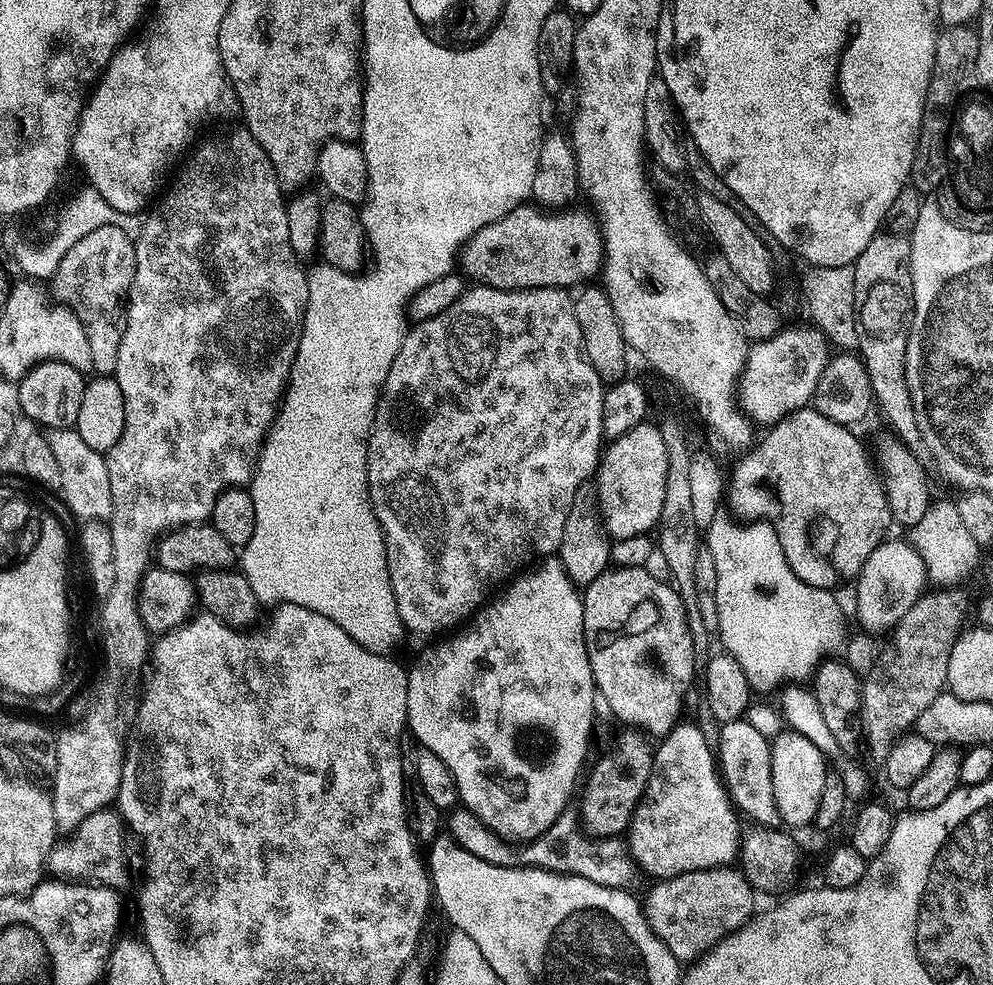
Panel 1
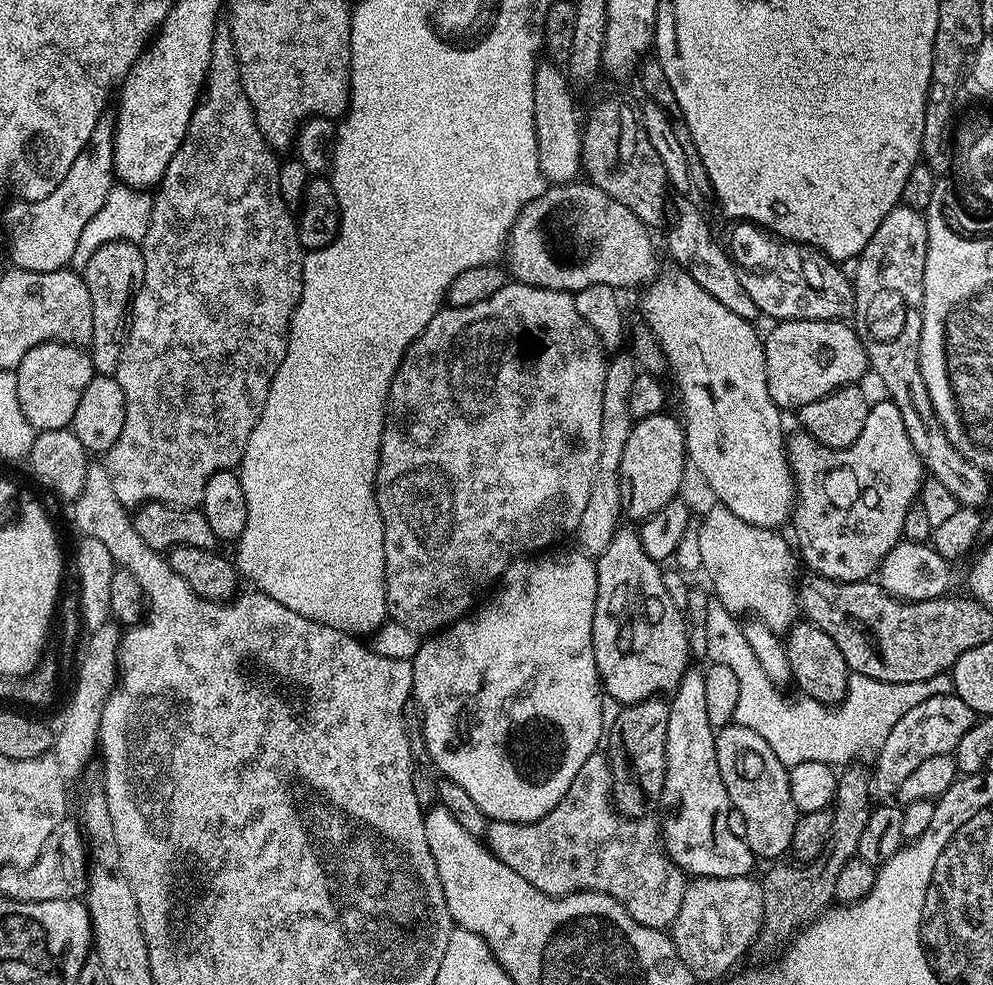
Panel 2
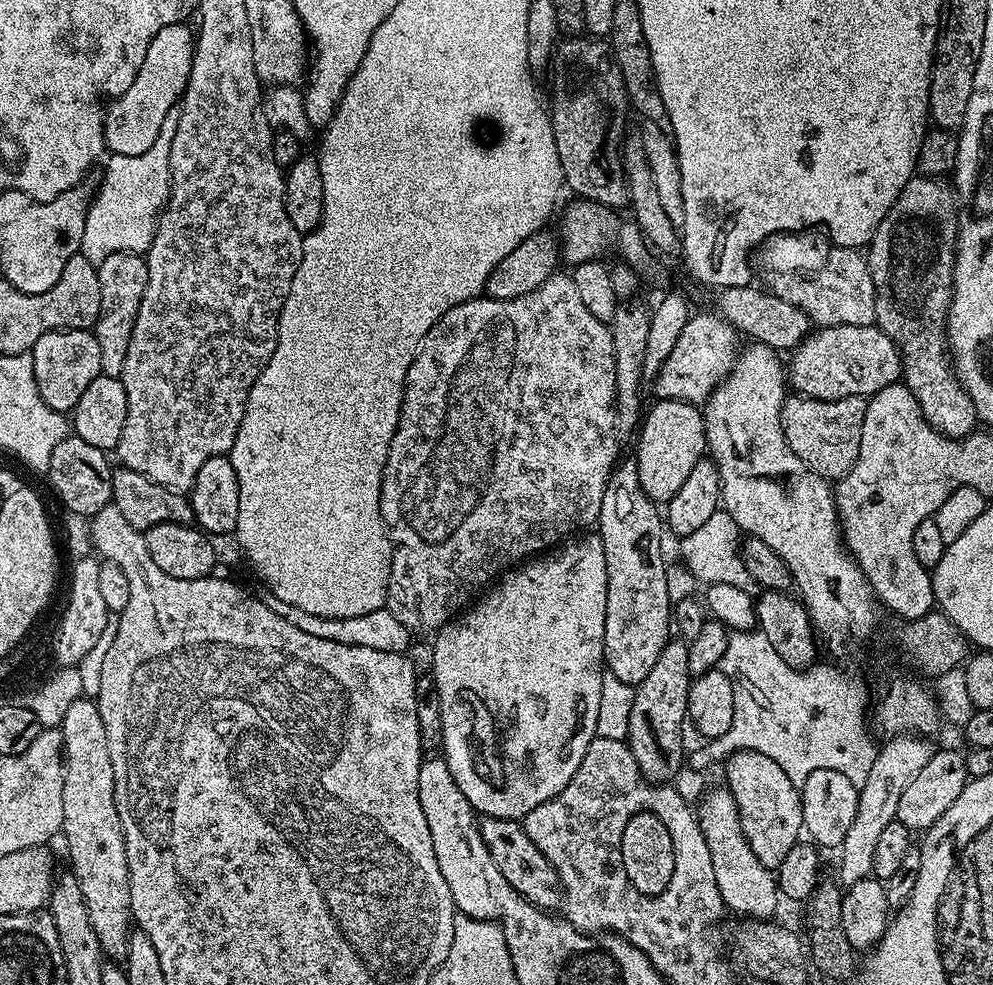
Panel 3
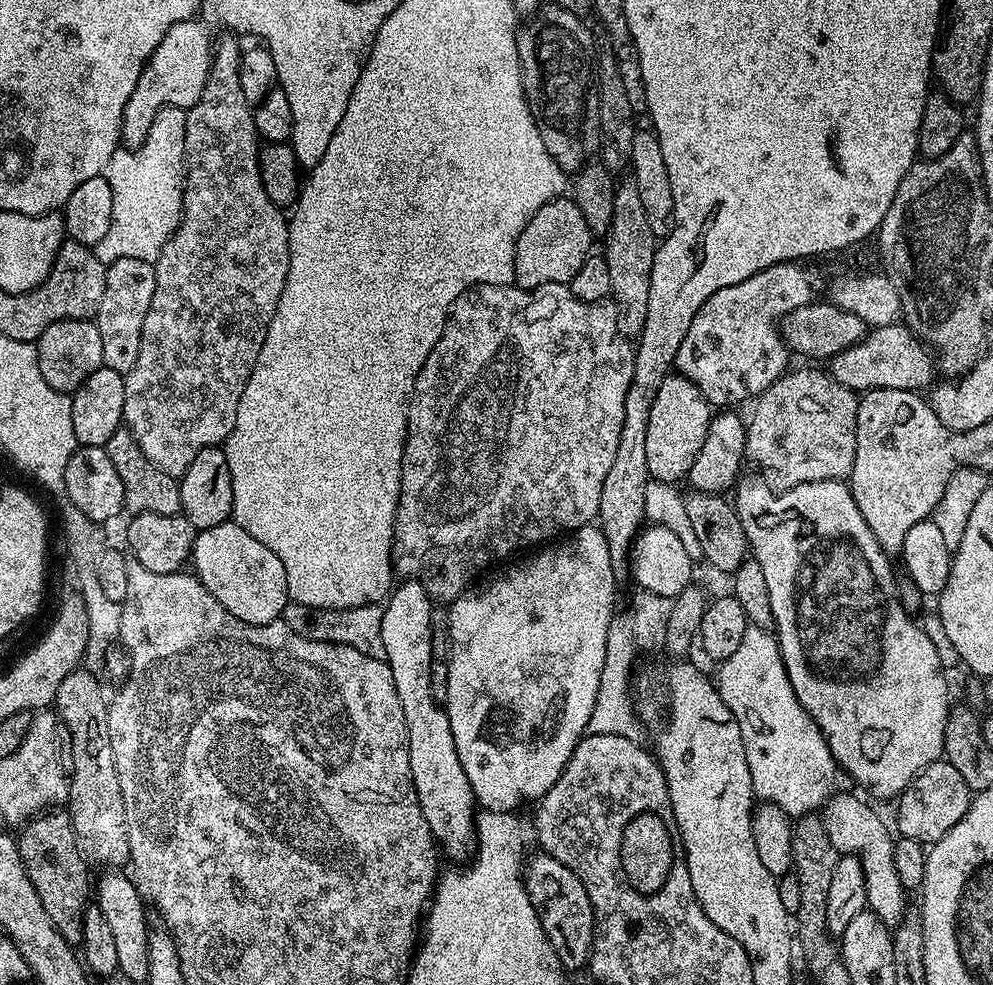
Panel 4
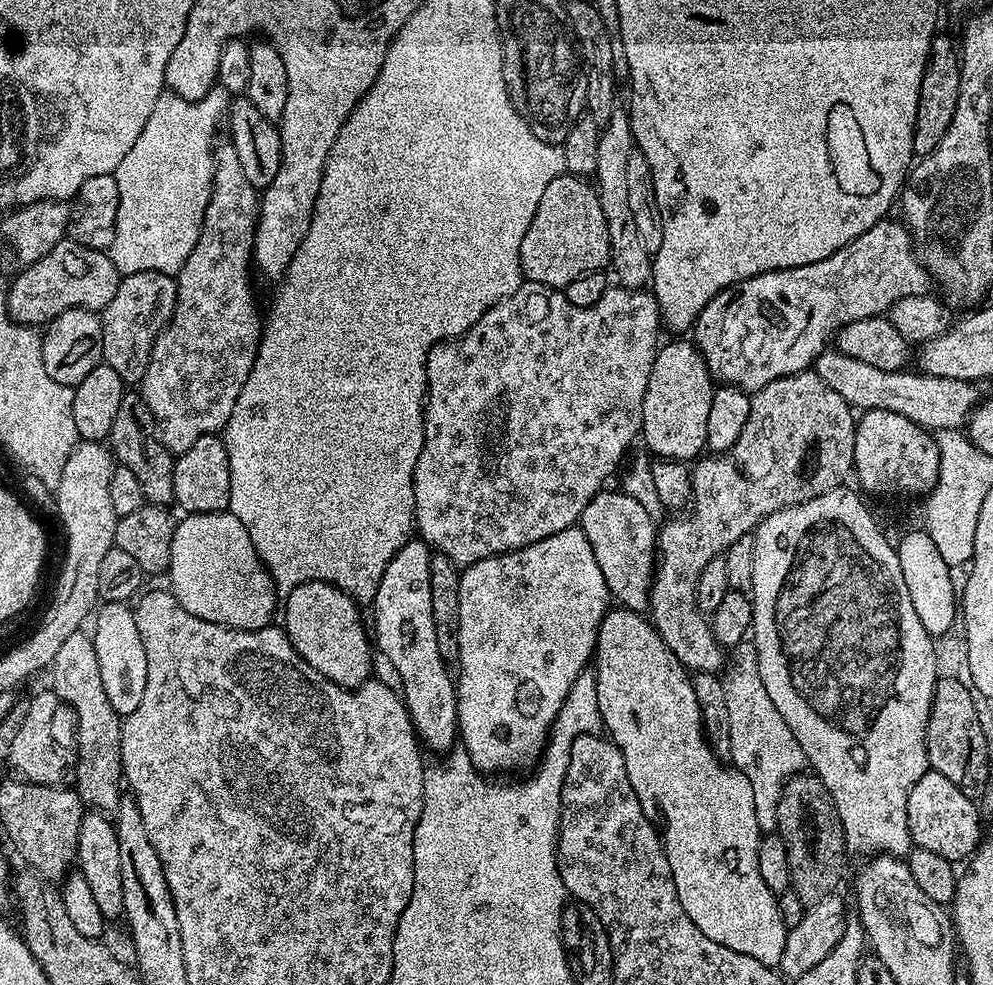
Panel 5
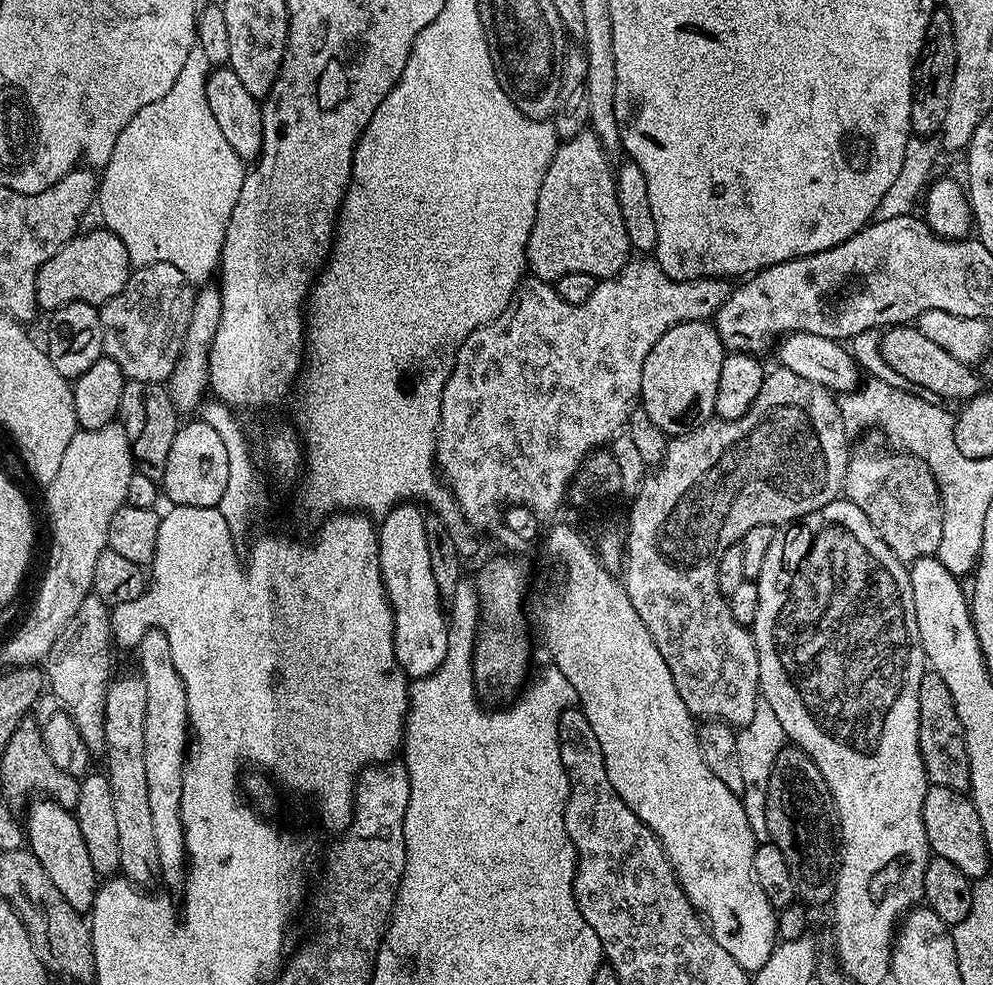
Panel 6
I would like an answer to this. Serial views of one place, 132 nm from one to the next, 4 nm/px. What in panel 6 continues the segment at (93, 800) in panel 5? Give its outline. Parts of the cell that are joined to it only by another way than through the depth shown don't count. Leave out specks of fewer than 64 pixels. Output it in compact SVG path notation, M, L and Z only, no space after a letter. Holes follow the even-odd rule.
M89 594L78 606L78 614L66 622L66 630L58 634L58 642L48 651L46 657L46 680L51 695L55 696L59 707L72 715L79 743L85 744L89 753L104 752L106 738L106 694L113 679L112 672L112 617L109 605L94 594Z

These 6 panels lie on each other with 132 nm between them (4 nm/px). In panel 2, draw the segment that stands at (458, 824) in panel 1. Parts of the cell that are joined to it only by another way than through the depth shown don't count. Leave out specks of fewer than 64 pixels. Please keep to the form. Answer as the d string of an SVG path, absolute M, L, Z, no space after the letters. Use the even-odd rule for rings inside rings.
M596 751L586 762L582 762L582 770L574 774L574 782L570 790L538 822L515 824L494 820L484 831L483 839L492 855L498 857L503 864L510 866L530 886L542 890L551 896L568 896L571 892L601 892L614 898L642 926L671 929L674 918L678 918L678 910L682 906L684 892L689 886L686 874L673 860L668 859L662 843L662 828L652 821L651 815L629 818L620 815L612 803L613 765L608 765L609 757L603 751Z

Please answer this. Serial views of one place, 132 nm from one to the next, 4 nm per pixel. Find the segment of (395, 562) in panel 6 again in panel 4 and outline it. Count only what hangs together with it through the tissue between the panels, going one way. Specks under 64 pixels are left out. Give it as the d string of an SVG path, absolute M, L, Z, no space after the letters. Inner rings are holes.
M404 580L401 585L396 593L393 591L387 597L383 605L382 646L390 674L394 674L394 690L398 690L398 702L402 702L402 714L406 718L406 734L410 742L410 774L414 778L414 790L418 794L422 814L439 851L456 860L452 862L464 862L476 851L478 805L470 786L470 778L466 778L466 770L462 770L462 762L458 762L458 746L454 746L454 730L450 730L448 713L431 692L431 616L434 604L418 581Z

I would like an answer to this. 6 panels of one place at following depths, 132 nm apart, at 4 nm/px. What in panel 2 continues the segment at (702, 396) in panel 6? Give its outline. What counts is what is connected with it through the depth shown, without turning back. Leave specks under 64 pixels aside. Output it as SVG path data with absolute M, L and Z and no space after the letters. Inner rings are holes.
M667 411L654 414L645 420L633 423L630 438L626 438L626 451L622 454L622 466L620 467L620 499L623 511L632 522L643 522L658 514L662 506L666 506L672 500L681 495L680 483L684 480L684 468L686 469L686 457L688 447L684 441L684 426L679 419L668 416Z

